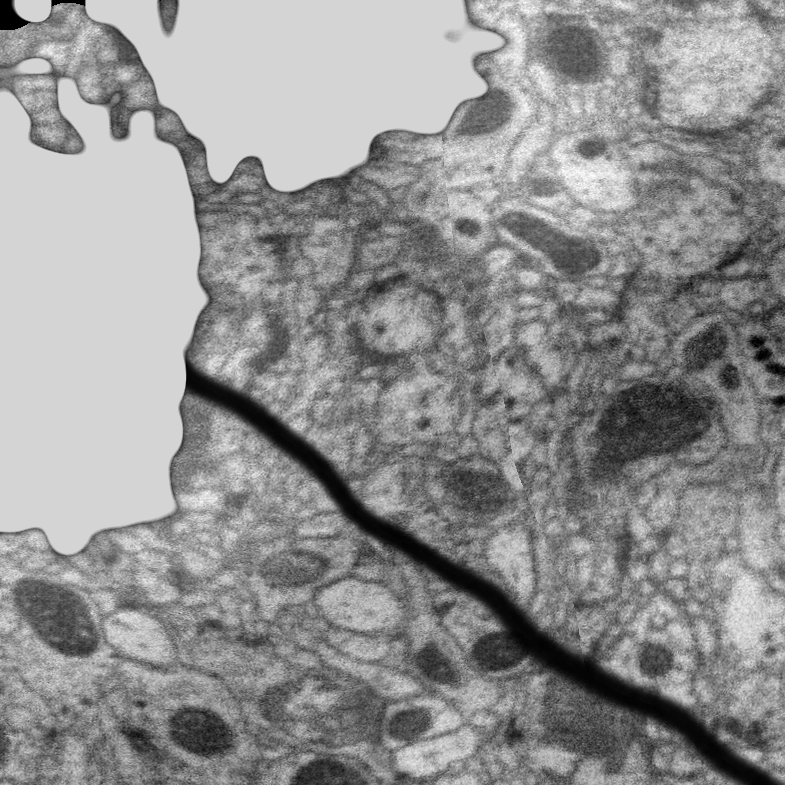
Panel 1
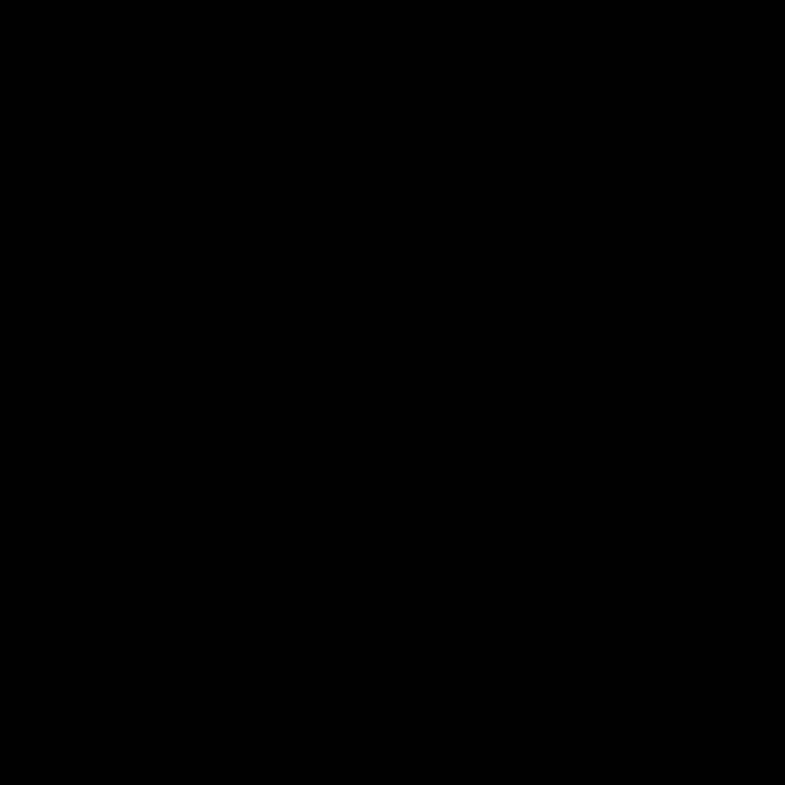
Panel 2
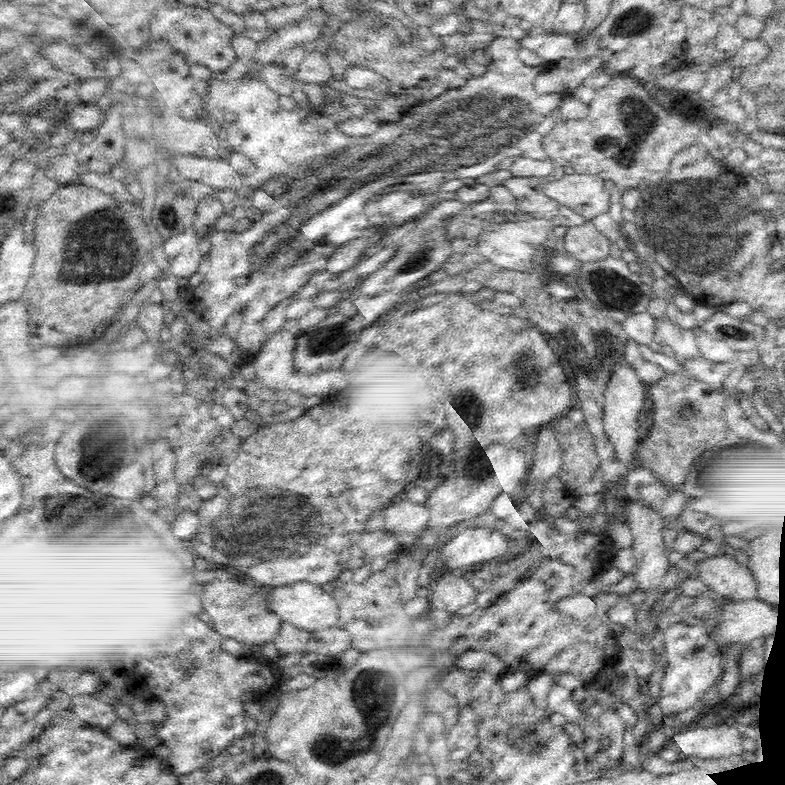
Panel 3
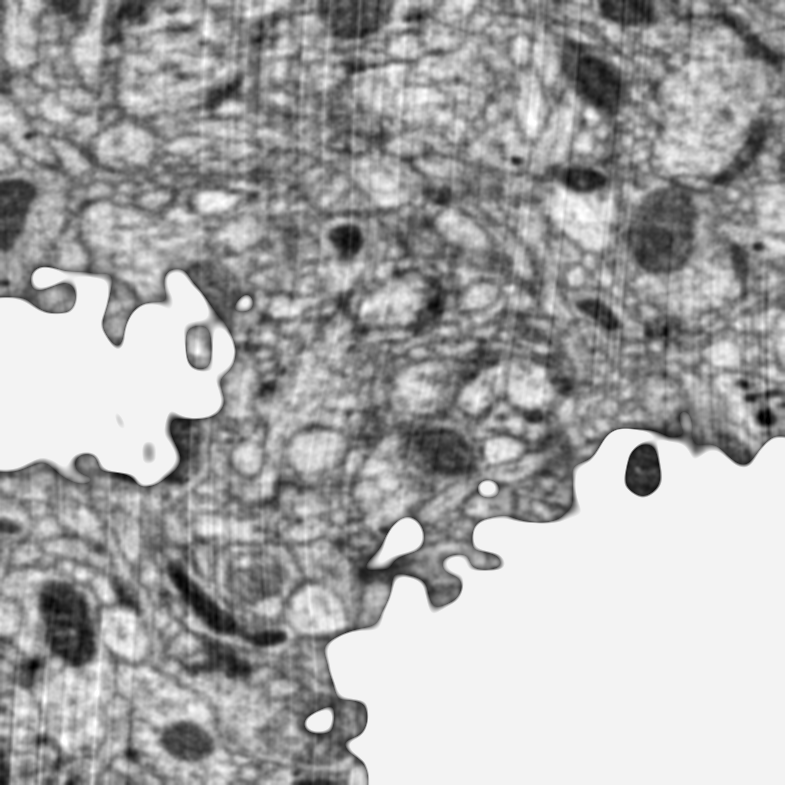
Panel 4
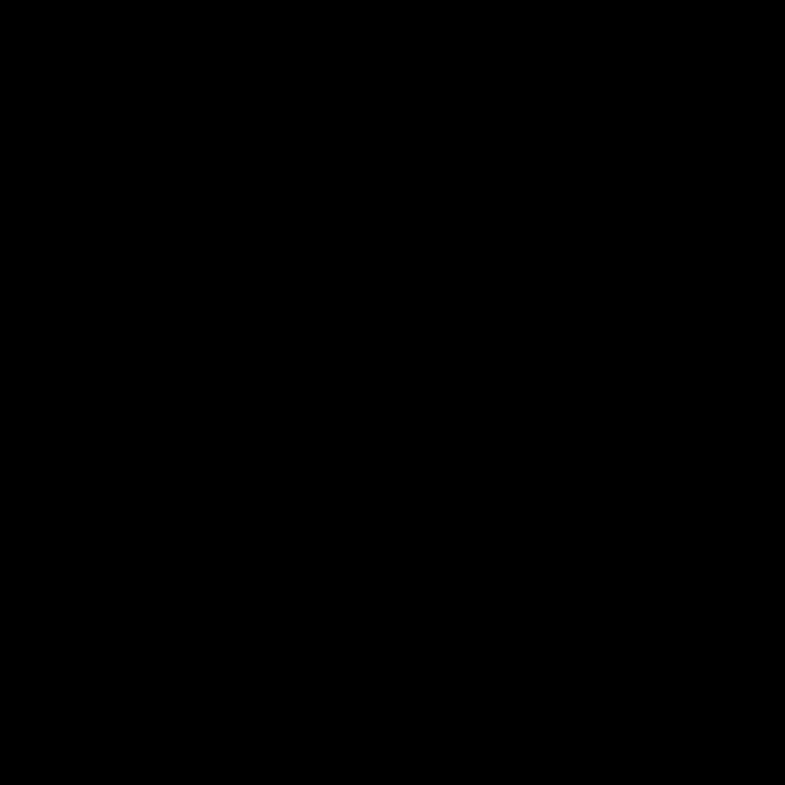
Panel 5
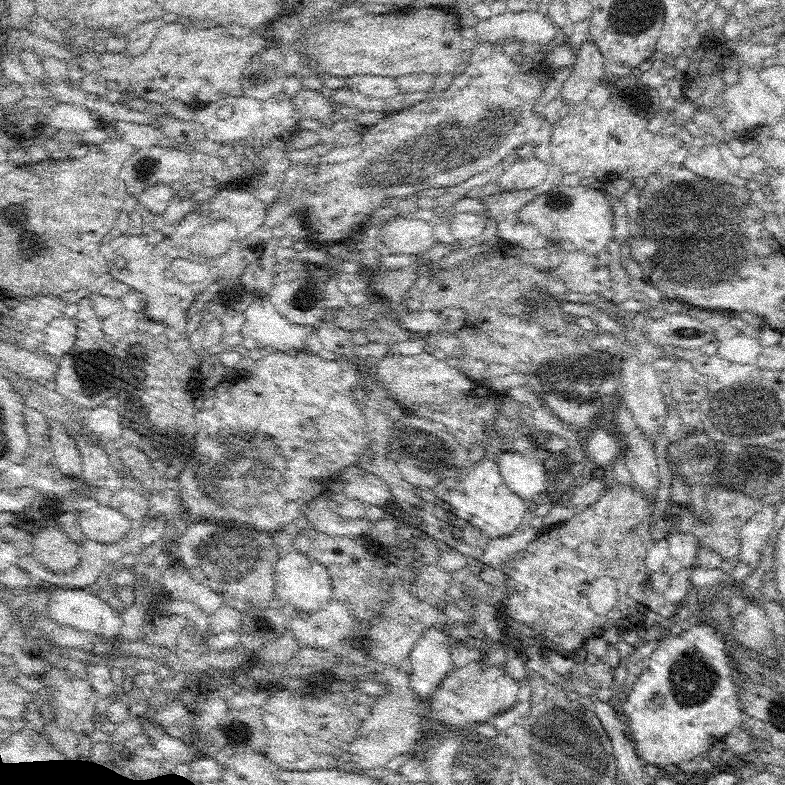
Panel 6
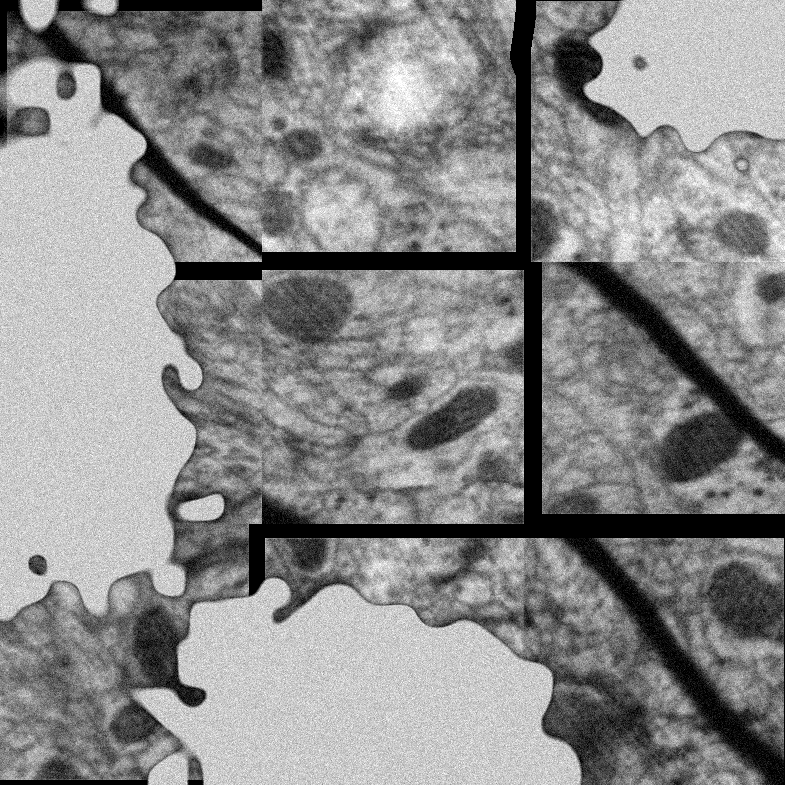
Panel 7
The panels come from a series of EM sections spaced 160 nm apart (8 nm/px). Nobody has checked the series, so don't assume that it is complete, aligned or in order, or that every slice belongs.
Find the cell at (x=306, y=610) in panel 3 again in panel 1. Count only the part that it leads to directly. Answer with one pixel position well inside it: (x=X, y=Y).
(x=368, y=608)

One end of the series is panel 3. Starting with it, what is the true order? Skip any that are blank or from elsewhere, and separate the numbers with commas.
3, 6, 4, 1, 7

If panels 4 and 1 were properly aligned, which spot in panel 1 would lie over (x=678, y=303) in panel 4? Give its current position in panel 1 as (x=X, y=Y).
(x=691, y=256)

